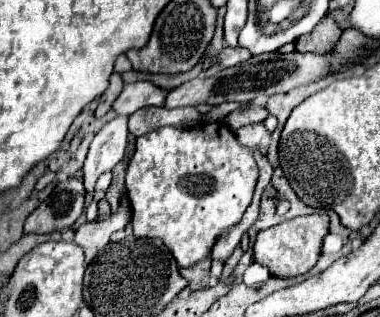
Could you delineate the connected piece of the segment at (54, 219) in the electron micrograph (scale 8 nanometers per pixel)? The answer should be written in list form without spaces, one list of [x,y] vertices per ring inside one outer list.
[[[69,178],[59,182],[51,196],[41,202],[25,220],[25,234],[49,234],[55,230],[71,228],[83,212],[85,188],[83,180]]]

